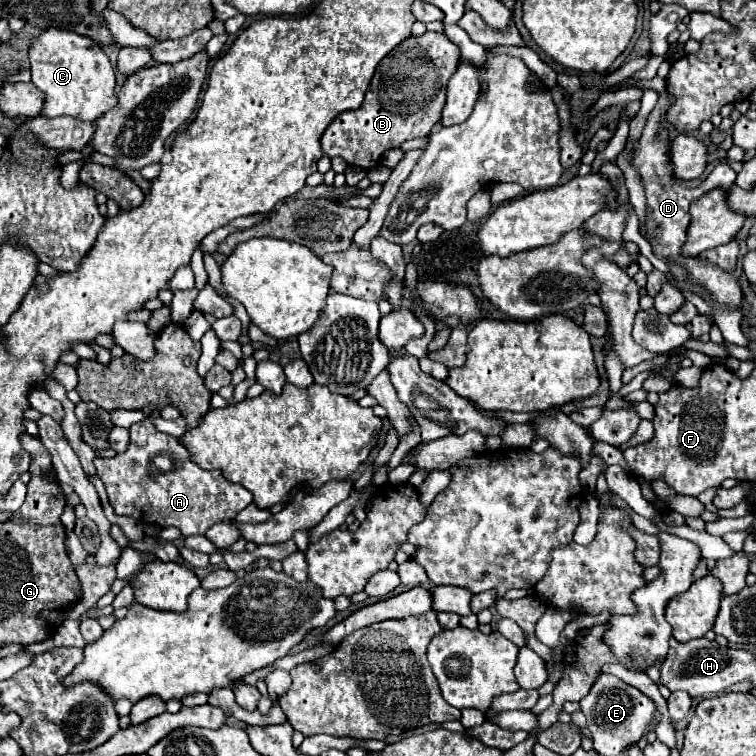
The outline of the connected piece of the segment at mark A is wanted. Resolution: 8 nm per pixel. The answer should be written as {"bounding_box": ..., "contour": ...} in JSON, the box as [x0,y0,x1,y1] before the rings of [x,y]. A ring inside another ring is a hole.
{"bounding_box":[93,419,251,537],"contour":[[[151,419],[129,429],[131,441],[127,451],[115,457],[96,457],[93,464],[105,487],[115,515],[127,515],[143,525],[177,527],[183,537],[205,535],[205,531],[219,523],[231,521],[251,501],[251,491],[227,481],[219,471],[205,471],[191,461],[189,451],[181,443],[153,427]],[[157,455],[171,455],[177,463],[171,471],[159,471],[153,465]]]}

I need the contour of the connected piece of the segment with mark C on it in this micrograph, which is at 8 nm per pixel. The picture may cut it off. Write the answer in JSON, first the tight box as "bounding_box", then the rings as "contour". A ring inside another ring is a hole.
{"bounding_box":[29,29,115,121],"contour":[[[45,29],[29,47],[31,75],[37,89],[45,93],[45,117],[71,115],[81,121],[95,121],[115,107],[115,71],[101,45],[73,31]]]}

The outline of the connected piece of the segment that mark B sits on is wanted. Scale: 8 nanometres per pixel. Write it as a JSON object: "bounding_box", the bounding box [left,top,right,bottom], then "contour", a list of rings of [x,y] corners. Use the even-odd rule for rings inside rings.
{"bounding_box":[321,33,461,171],"contour":[[[423,33],[421,37],[409,37],[403,43],[399,43],[387,57],[381,59],[381,63],[375,69],[375,75],[369,83],[369,89],[365,93],[365,101],[357,111],[345,111],[335,121],[325,129],[321,137],[321,147],[323,153],[329,157],[343,157],[347,165],[351,167],[361,167],[365,171],[377,167],[381,163],[381,157],[389,149],[397,149],[403,141],[407,139],[417,139],[417,137],[427,137],[435,123],[441,119],[441,111],[445,105],[445,93],[447,93],[447,83],[455,69],[459,67],[461,61],[461,51],[455,43],[447,39],[445,33]]]}

